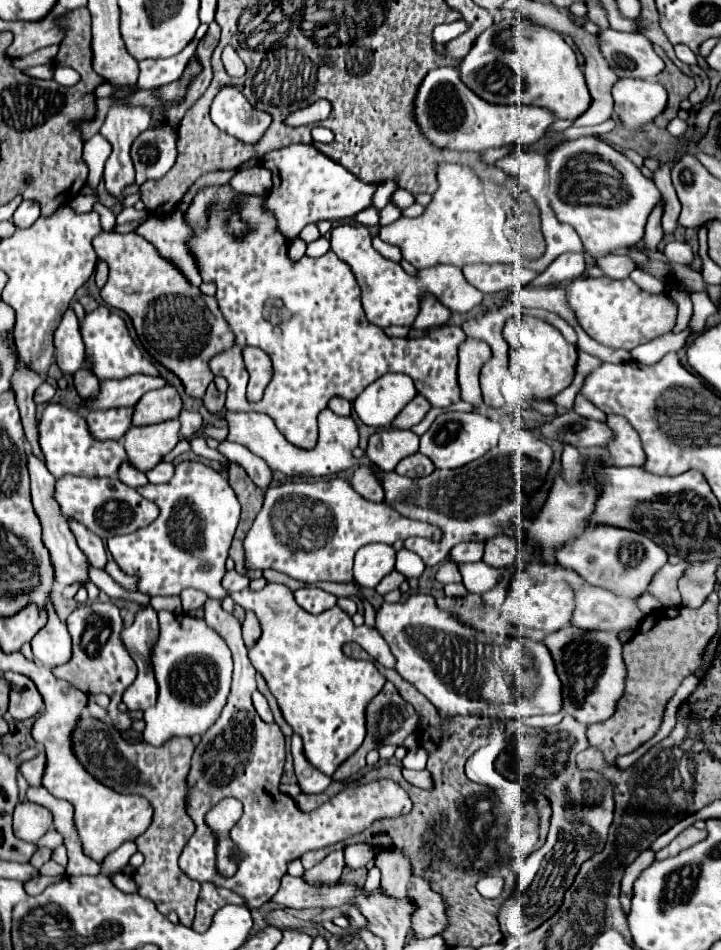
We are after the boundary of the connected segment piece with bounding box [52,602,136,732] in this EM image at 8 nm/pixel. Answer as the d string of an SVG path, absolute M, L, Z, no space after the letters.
M94 602L90 606L80 606L68 616L68 630L72 634L72 660L68 664L62 664L58 668L52 668L54 676L68 680L72 686L86 694L108 694L112 698L108 706L108 714L112 724L124 732L130 728L132 720L126 712L122 712L118 706L122 702L124 690L134 682L136 678L136 664L128 656L124 644L120 642L122 632L122 618L118 608L112 602Z

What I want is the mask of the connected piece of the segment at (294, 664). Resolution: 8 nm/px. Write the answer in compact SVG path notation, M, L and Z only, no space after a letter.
M266 584L262 590L248 588L242 592L232 592L230 598L244 610L254 612L260 620L262 636L250 648L250 660L268 682L268 688L276 696L286 722L296 734L302 736L308 762L332 776L336 768L364 742L364 710L386 684L386 678L372 662L344 656L342 646L355 642L378 664L394 668L396 658L392 656L386 640L378 634L378 630L368 628L365 624L354 626L352 618L338 606L318 616L304 612L296 604L292 590L284 584Z

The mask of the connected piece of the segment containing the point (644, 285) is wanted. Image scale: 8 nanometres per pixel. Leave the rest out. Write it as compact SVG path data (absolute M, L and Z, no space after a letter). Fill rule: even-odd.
M632 272L630 278L632 278L642 290L646 290L646 292L652 292L652 294L656 294L656 292L666 292L666 284L664 284L662 280L656 280L654 276L650 276L650 274L646 274L646 272Z

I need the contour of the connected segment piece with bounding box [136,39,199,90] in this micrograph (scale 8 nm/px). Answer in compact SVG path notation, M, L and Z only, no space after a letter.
M192 40L180 54L176 54L172 58L142 60L140 62L140 78L138 78L136 88L150 90L150 88L158 88L158 86L164 86L164 84L178 80L186 68L186 62L194 56L198 43L199 40Z

